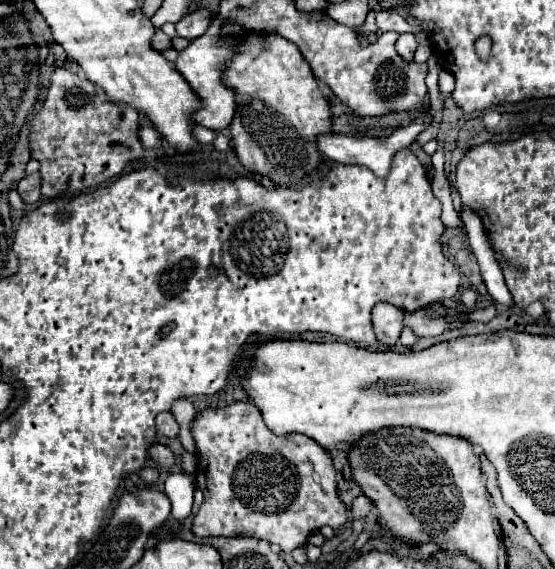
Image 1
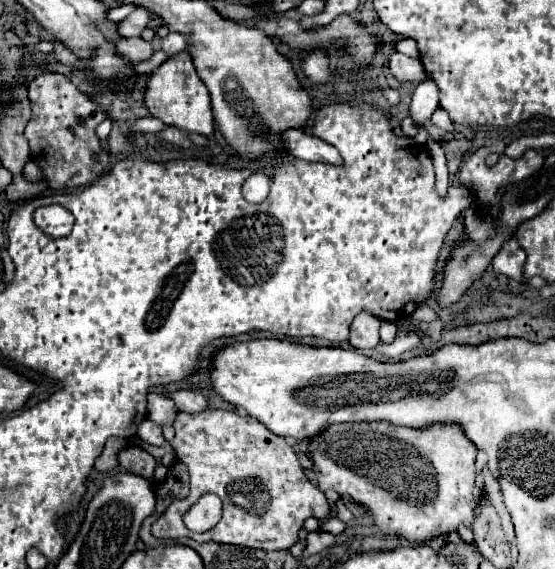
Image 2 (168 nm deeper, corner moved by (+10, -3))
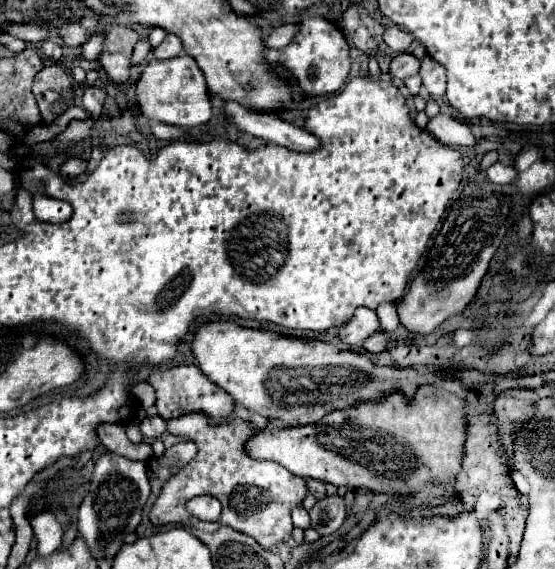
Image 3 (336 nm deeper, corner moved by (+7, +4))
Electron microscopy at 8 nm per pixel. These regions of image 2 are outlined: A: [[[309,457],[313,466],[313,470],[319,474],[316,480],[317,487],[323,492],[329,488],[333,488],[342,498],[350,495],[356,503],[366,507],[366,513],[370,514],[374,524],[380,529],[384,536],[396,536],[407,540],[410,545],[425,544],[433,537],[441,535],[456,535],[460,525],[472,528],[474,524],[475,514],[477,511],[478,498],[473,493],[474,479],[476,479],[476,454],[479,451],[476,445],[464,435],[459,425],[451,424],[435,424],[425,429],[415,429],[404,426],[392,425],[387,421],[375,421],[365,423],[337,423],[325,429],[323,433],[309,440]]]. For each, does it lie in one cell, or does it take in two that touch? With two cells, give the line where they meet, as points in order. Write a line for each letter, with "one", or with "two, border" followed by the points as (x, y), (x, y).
A: one

